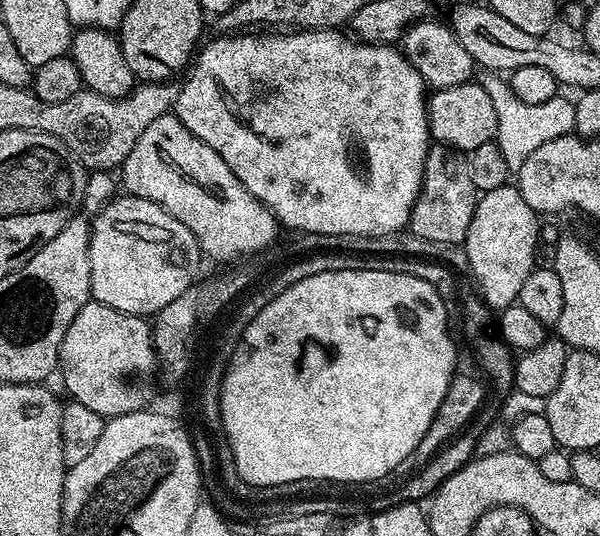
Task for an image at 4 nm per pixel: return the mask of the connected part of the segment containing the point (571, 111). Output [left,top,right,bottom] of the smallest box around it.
[479,70,575,170]

